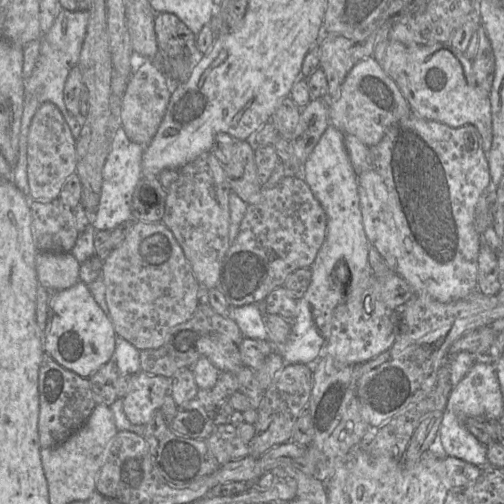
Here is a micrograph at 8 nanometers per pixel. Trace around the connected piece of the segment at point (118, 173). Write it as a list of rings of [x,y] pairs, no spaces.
[[[123,127],[115,132],[102,171],[100,201],[96,211],[90,214],[90,224],[96,230],[112,230],[122,222],[134,218],[131,212],[131,199],[137,183],[143,177],[141,162],[144,149],[140,144],[128,138]]]

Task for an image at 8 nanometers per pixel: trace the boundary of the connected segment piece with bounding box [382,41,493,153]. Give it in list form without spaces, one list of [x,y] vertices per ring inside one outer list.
[[[389,41],[382,69],[398,86],[414,115],[452,128],[471,124],[479,132],[480,147],[489,152],[493,140],[490,92],[478,86],[472,60],[463,52],[449,42],[408,45]]]

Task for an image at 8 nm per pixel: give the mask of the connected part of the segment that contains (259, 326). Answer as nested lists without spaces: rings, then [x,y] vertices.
[[[261,304],[231,306],[230,318],[238,325],[244,337],[269,341]]]

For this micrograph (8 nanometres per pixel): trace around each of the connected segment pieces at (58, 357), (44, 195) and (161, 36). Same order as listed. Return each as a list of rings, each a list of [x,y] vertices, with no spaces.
[[[79,280],[73,286],[56,292],[51,328],[44,338],[44,351],[62,367],[89,378],[101,366],[113,360],[116,337],[111,318],[96,302],[88,284]]]
[[[44,102],[34,115],[27,141],[27,176],[30,200],[53,200],[70,175],[76,172],[76,140],[59,108]]]
[[[168,12],[156,14],[154,30],[159,53],[153,63],[166,78],[188,78],[203,56],[196,47],[196,35]]]

